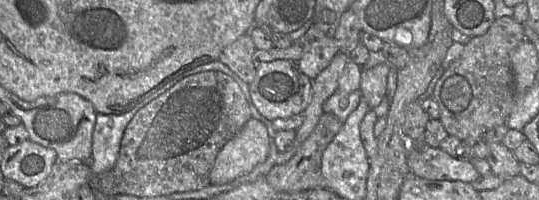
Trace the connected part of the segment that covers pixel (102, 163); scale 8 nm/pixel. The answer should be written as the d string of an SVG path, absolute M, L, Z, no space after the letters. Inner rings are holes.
M140 107L121 114L98 114L93 153L89 166L94 175L111 170L117 163L124 131Z

